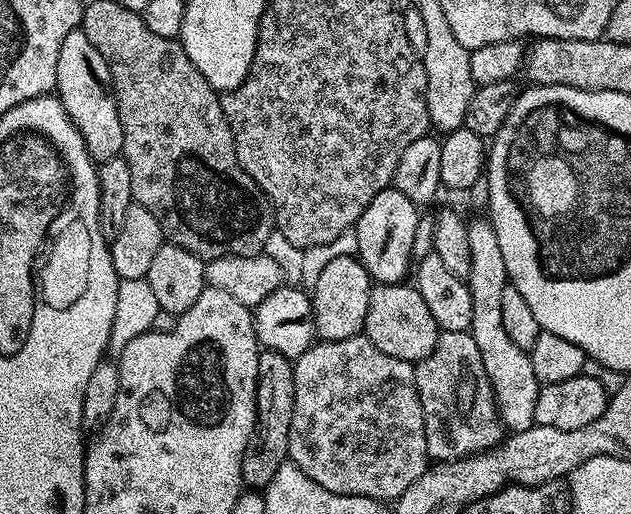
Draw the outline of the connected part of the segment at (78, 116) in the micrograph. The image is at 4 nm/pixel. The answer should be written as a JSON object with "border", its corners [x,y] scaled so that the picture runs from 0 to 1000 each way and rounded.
{"border":[[[127,54],[108,62],[108,70],[101,70],[101,86],[95,86],[95,109],[89,117],[89,156],[89,189],[117,247],[128,257],[136,292],[151,317],[189,305],[193,298],[193,251],[187,204],[181,200],[181,185],[170,167],[174,134],[165,109],[152,101],[146,78],[139,78],[139,70],[133,70]]]}

